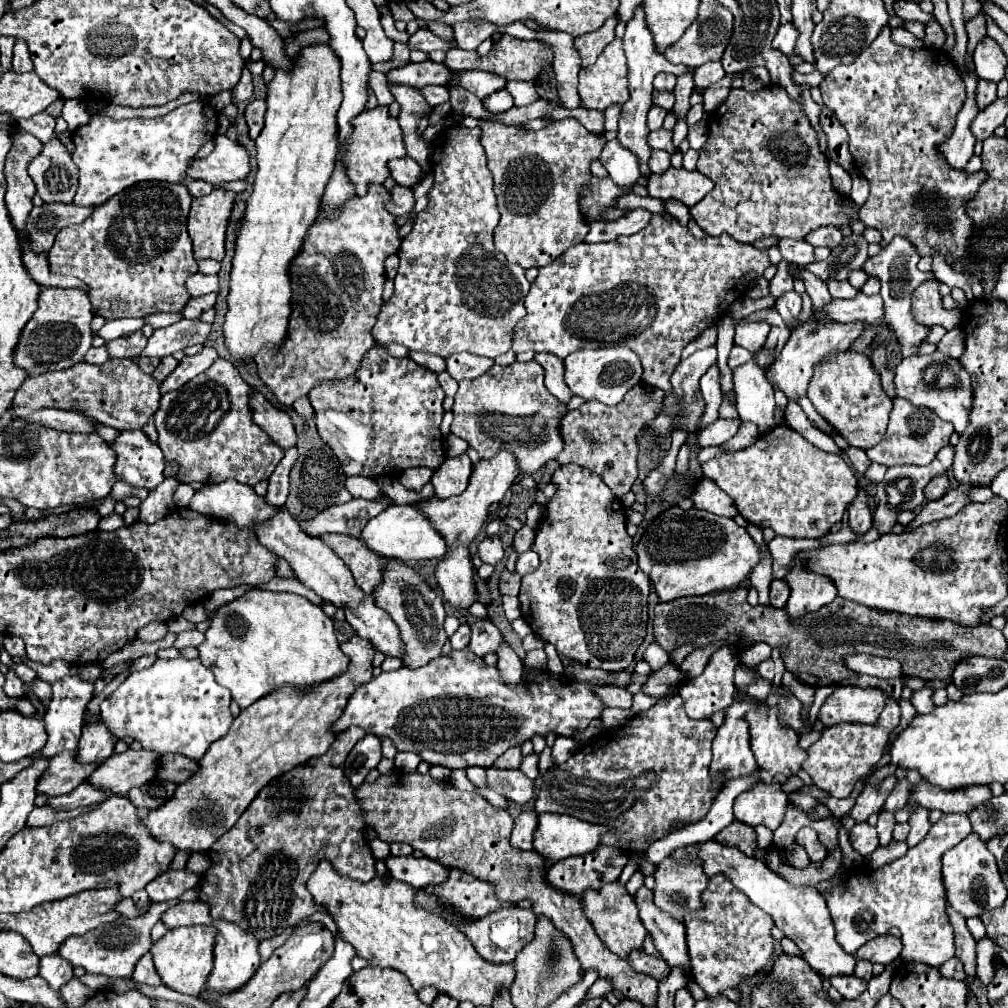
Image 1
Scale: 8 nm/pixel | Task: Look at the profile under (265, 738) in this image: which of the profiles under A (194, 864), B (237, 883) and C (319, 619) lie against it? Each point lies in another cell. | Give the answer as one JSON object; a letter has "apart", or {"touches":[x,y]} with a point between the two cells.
{"A":{"touches":[199,852]},"B":{"touches":[256,795]},"C":{"touches":[306,684]}}

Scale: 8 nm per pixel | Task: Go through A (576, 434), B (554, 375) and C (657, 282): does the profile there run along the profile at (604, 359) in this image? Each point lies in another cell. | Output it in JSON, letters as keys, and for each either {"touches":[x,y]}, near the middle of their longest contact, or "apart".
{"A":{"touches":[614,404]},"B":{"touches":[564,380]},"C":{"touches":[613,347]}}

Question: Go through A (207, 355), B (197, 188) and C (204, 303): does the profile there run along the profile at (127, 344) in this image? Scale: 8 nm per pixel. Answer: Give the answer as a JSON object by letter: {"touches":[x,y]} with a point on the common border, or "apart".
{"A":"apart","B":"apart","C":"apart"}

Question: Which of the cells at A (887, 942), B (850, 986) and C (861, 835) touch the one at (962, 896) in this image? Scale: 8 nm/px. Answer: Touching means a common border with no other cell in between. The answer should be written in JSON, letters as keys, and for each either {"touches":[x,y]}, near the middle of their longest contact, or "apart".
{"A":"apart","B":"apart","C":"apart"}

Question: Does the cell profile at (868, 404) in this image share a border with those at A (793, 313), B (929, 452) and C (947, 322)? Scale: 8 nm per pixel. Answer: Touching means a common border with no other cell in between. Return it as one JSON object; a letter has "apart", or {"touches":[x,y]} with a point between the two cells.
{"A":"apart","B":{"touches":[886,427]},"C":"apart"}

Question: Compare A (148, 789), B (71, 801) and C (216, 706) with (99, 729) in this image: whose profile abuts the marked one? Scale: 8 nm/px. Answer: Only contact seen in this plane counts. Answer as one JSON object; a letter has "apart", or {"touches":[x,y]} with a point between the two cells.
{"A":"apart","B":"apart","C":{"touches":[109,727]}}

